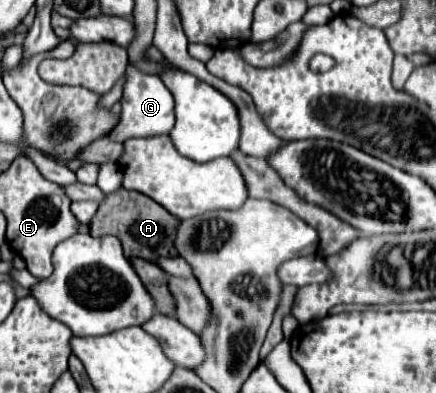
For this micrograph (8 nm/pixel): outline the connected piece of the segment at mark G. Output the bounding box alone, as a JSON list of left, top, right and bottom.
[108,65,174,143]

